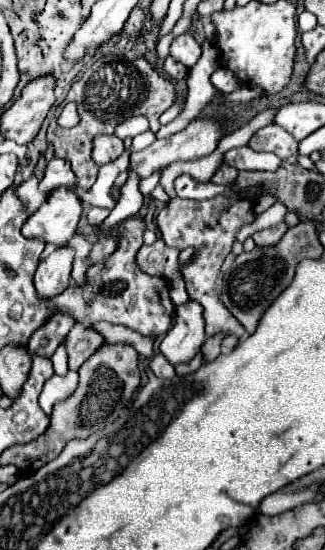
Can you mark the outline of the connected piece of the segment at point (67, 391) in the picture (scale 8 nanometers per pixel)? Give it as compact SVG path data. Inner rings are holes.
M68 370L68 374L62 376L62 378L54 374L52 378L46 380L46 384L44 384L44 388L42 388L40 396L38 396L40 408L50 416L54 402L66 400L76 390L76 386L78 386L78 372Z

